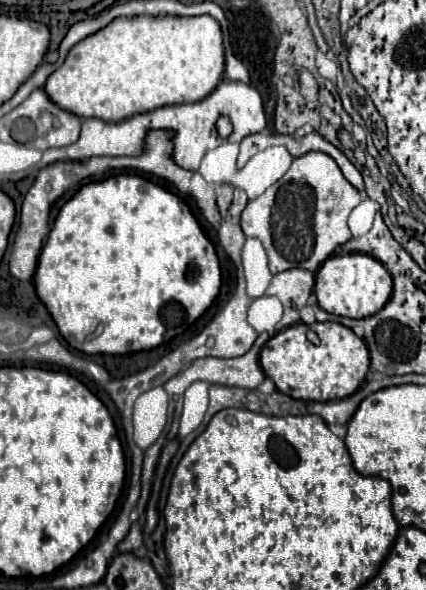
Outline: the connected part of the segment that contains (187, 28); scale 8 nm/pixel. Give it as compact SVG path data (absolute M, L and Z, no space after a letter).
M133 16L115 18L105 28L77 42L63 66L59 66L45 82L45 92L63 110L81 118L101 118L105 122L119 122L133 114L151 112L167 104L199 102L215 90L223 80L225 58L219 22L211 16Z

